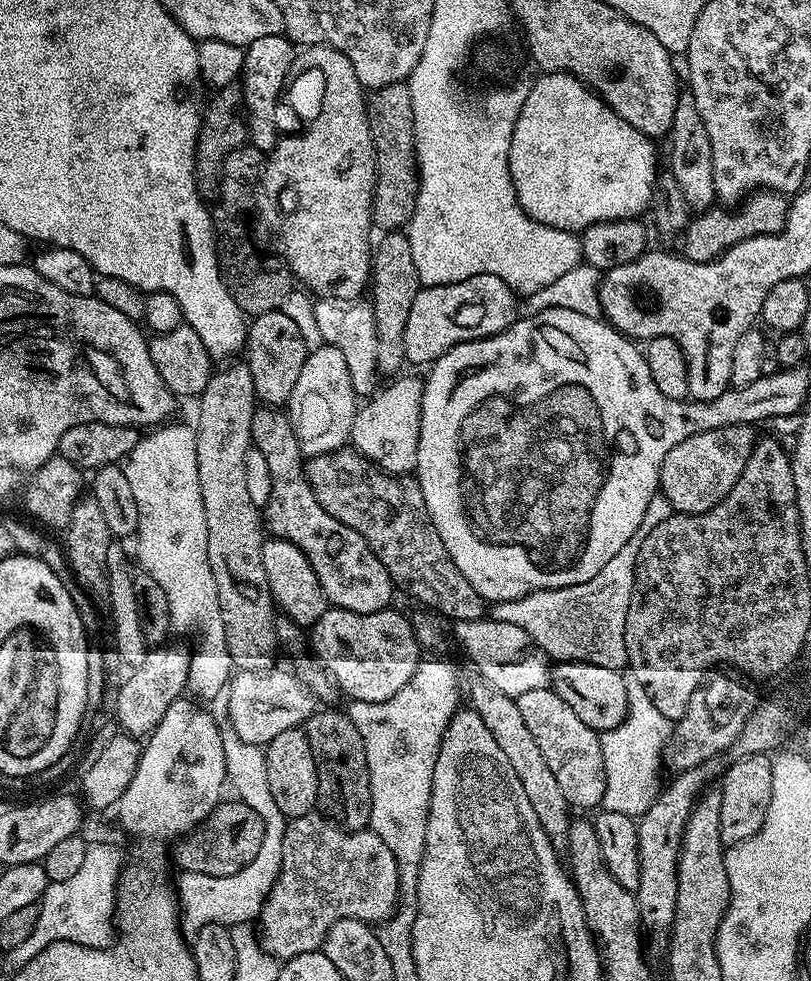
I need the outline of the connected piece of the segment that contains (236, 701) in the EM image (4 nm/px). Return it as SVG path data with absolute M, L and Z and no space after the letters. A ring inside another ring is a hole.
M237 671L226 689L230 694L228 717L234 726L234 734L238 734L242 742L267 746L275 736L282 734L282 730L301 727L314 711L313 705L308 705L313 703L314 697L299 676L291 671L276 671Z

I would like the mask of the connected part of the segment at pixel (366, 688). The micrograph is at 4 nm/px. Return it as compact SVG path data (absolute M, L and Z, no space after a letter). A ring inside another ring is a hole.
M330 606L322 618L311 625L310 648L315 659L332 677L337 689L352 700L386 702L386 698L394 698L394 694L414 678L420 666L422 645L417 629L394 609L389 606L380 612L358 614Z

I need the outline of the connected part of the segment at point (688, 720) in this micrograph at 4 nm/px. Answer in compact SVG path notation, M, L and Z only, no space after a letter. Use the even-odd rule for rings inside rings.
M718 674L705 685L699 685L691 695L683 717L675 721L672 735L664 749L664 758L673 771L684 772L696 765L719 757L720 752L735 747L738 734L755 710L758 697L744 684L738 684L732 677Z

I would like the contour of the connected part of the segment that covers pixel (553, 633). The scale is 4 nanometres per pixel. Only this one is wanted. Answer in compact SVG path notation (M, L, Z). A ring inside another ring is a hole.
M657 494L650 498L650 506L646 506L646 518L642 518L642 526L634 530L634 538L590 578L590 582L582 582L578 586L562 586L561 588L551 588L550 590L538 590L526 594L517 600L502 600L491 609L491 619L498 622L510 622L514 626L522 626L526 634L546 653L553 661L577 660L578 662L590 662L594 666L606 666L607 668L623 669L628 662L626 654L626 610L630 606L630 594L632 593L632 583L636 573L636 563L638 554L642 550L642 542L650 535L650 530L658 526L658 522L666 522L668 516L673 515L670 502L663 494Z

